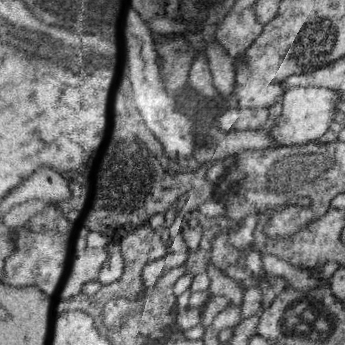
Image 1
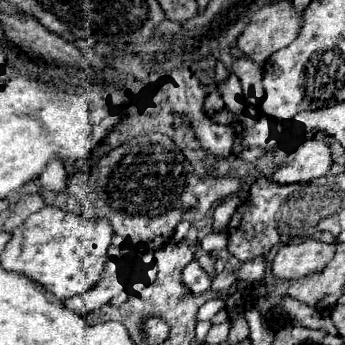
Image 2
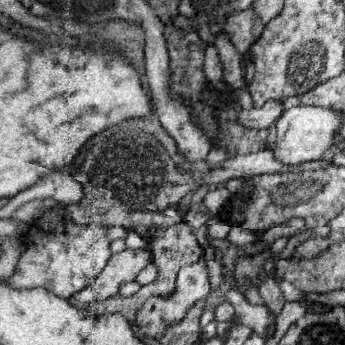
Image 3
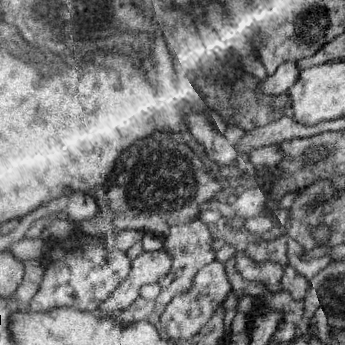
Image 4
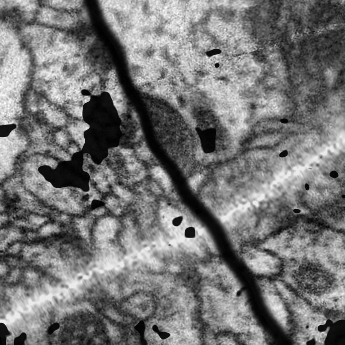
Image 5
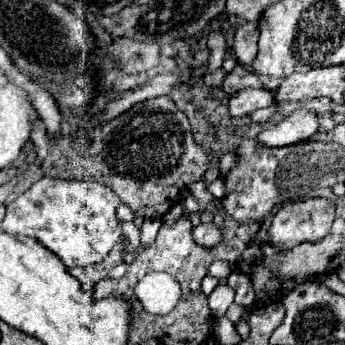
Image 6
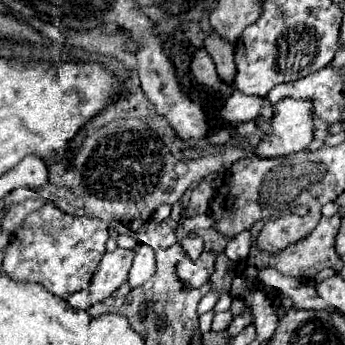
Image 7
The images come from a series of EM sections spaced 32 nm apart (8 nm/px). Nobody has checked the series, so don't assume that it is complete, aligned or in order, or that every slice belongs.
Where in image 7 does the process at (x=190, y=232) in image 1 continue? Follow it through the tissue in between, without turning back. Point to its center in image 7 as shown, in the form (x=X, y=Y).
(x=194, y=246)

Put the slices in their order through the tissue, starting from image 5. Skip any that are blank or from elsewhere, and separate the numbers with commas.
5, 4, 3, 1, 7, 2, 6

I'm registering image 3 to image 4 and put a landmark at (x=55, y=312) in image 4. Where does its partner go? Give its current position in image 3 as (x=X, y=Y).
(x=30, y=295)

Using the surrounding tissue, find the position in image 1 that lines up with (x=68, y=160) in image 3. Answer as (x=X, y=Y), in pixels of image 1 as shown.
(x=82, y=168)

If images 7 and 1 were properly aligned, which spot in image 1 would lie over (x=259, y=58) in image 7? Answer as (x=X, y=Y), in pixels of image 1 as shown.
(x=261, y=74)

